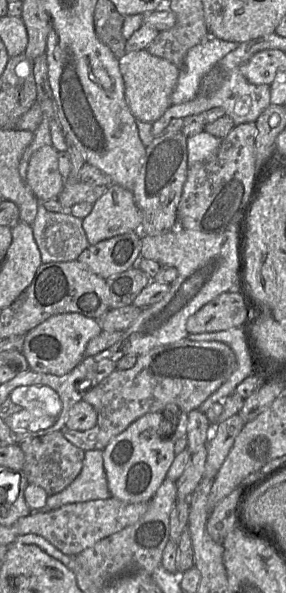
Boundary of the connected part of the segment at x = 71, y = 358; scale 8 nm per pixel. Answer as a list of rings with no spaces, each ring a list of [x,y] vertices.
[[[75,312],[60,313],[48,318],[25,335],[22,354],[32,371],[63,376],[82,362],[88,343],[102,331],[100,320]]]

